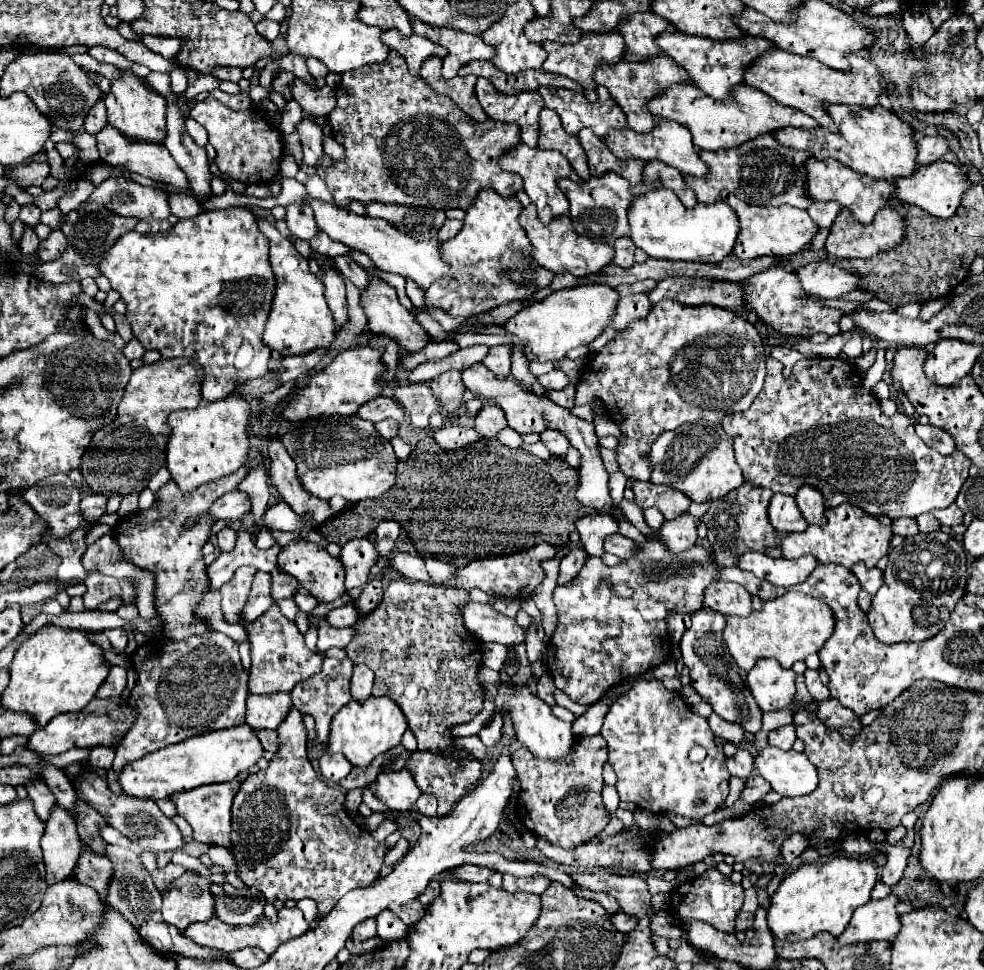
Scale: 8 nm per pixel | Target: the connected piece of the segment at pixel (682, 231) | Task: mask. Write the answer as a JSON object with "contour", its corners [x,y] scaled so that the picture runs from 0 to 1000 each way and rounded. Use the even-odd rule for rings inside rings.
{"contour":[[[676,193],[664,195],[643,207],[639,213],[639,232],[643,251],[666,267],[733,271],[745,261],[747,246],[751,244],[751,226],[737,207],[725,211],[708,209],[704,215],[698,215]]]}

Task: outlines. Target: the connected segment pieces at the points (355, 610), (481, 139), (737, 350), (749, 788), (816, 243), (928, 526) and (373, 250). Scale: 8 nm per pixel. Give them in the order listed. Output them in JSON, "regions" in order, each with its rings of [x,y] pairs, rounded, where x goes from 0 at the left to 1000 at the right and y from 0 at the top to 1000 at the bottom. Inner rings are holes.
{"regions":[[[[361,620],[351,622],[347,626],[340,626],[332,632],[332,638],[338,646],[355,646],[357,642],[361,642],[365,638],[365,626],[361,624]]],[[[396,52],[393,65],[389,67],[365,69],[349,75],[340,100],[342,108],[334,116],[334,125],[338,141],[351,152],[351,166],[342,166],[331,175],[330,189],[345,213],[353,213],[357,205],[363,205],[367,209],[387,207],[442,213],[450,218],[462,213],[475,215],[485,205],[485,199],[499,191],[511,203],[521,203],[532,193],[527,180],[515,178],[507,172],[507,162],[529,147],[527,131],[523,127],[507,127],[499,123],[483,127],[458,102],[438,94],[430,79],[418,77],[412,61],[401,52]],[[422,137],[430,139],[430,149],[422,149]]],[[[676,308],[664,314],[658,329],[641,333],[625,347],[625,352],[605,364],[605,370],[601,366],[586,395],[584,418],[601,418],[605,411],[613,413],[617,428],[635,446],[635,451],[629,453],[627,461],[627,475],[631,479],[631,486],[637,492],[660,496],[662,481],[658,473],[651,473],[651,469],[660,467],[664,455],[674,444],[688,442],[694,436],[706,436],[710,432],[727,436],[733,434],[739,426],[757,424],[773,403],[775,389],[777,358],[765,333],[745,321],[727,314],[700,316]]],[[[761,801],[761,803],[759,803],[759,809],[757,809],[755,818],[753,818],[753,822],[755,822],[759,828],[765,830],[765,828],[773,826],[782,815],[784,815],[784,809],[782,809],[775,801]]],[[[832,207],[826,209],[820,215],[820,220],[824,222],[824,226],[832,232],[832,240],[824,248],[824,255],[828,255],[828,257],[834,257],[836,255],[836,251],[840,246],[840,240],[845,236],[845,230],[849,228],[849,222],[853,222],[853,218],[855,218],[853,209],[832,209]]],[[[942,529],[942,531],[934,531],[932,533],[932,539],[934,539],[934,547],[936,549],[950,549],[950,547],[954,547],[954,537],[946,531],[946,529]]],[[[312,203],[312,211],[318,213],[320,218],[320,226],[324,236],[328,236],[338,248],[345,248],[357,257],[363,257],[367,261],[371,261],[383,277],[387,279],[395,279],[395,281],[403,281],[412,288],[418,288],[424,292],[426,298],[434,300],[436,294],[454,284],[454,279],[458,277],[456,271],[450,271],[448,265],[448,248],[446,246],[438,246],[438,248],[420,248],[420,244],[410,242],[408,238],[403,238],[397,230],[393,230],[391,226],[379,226],[379,224],[367,224],[361,222],[355,215],[345,215],[340,211],[322,207]]]]}

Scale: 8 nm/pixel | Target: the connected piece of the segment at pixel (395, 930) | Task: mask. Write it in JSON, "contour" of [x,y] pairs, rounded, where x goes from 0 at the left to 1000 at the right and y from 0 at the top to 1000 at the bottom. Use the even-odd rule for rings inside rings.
{"contour":[[[387,939],[383,943],[383,966],[397,972],[403,968],[412,968],[414,966],[416,956],[399,941],[399,939]]]}

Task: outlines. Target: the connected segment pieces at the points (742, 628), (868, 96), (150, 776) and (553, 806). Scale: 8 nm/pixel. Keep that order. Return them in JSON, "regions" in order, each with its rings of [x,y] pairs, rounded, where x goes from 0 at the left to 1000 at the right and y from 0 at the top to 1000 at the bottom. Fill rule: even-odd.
{"regions":[[[[800,609],[796,615],[779,620],[773,630],[765,630],[759,636],[739,636],[735,659],[745,681],[755,692],[761,692],[773,677],[786,677],[796,690],[804,690],[808,681],[818,681],[820,675],[830,673],[847,648],[849,634],[845,634],[840,622],[812,609]]],[[[788,51],[784,55],[777,55],[775,59],[771,59],[761,69],[761,73],[757,77],[757,84],[767,92],[777,94],[790,106],[812,112],[812,114],[824,119],[826,123],[830,123],[830,127],[834,131],[838,131],[842,135],[849,135],[847,123],[836,112],[838,106],[889,110],[889,108],[893,108],[893,100],[897,96],[901,96],[899,90],[895,88],[895,75],[887,69],[887,65],[883,65],[883,61],[879,61],[877,57],[865,57],[863,63],[865,63],[865,73],[857,75],[857,73],[849,73],[849,71],[845,71],[845,69],[824,61],[824,59],[804,57],[800,53]]],[[[251,747],[212,754],[202,760],[192,760],[184,766],[172,768],[164,774],[155,774],[145,782],[139,782],[121,799],[121,807],[129,820],[135,822],[151,822],[151,824],[168,824],[178,815],[192,815],[202,809],[212,807],[229,807],[237,805],[245,795],[261,789],[267,780],[267,768],[259,754]]],[[[611,758],[592,760],[584,764],[584,774],[586,778],[582,789],[566,785],[550,785],[534,772],[525,772],[521,776],[521,789],[525,793],[525,801],[529,807],[527,830],[525,830],[527,846],[542,861],[572,875],[595,869],[617,851],[611,826],[611,811],[613,811],[611,793],[613,787],[617,785],[617,766]]]]}

